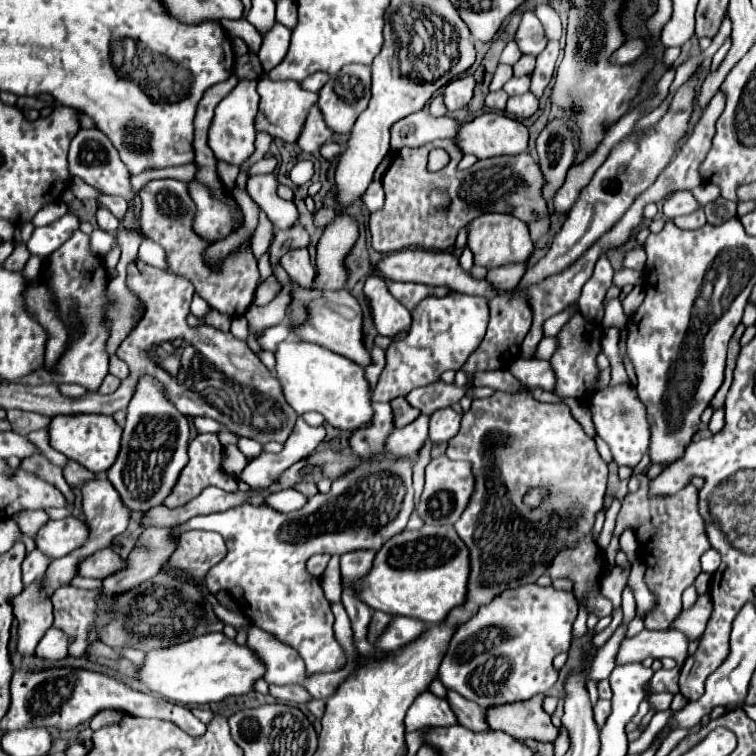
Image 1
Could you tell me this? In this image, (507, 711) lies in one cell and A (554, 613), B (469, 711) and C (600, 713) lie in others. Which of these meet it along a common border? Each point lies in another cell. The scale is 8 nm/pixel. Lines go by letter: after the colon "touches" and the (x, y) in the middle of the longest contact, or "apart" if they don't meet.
A: touches (515, 701)
B: touches (485, 720)
C: apart

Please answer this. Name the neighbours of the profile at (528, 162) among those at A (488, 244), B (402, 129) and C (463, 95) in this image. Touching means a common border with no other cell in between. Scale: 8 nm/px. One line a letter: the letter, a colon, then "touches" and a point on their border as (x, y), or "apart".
A: touches (498, 212)
B: touches (422, 145)
C: apart

